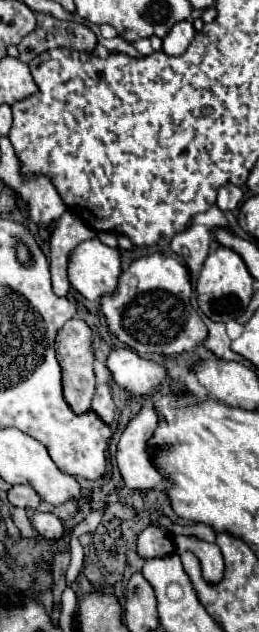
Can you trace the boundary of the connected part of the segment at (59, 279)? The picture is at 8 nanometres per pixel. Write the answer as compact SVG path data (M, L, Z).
M67 210L50 238L50 273L53 292L57 296L67 296L69 292L69 278L67 278L67 258L71 248L75 248L82 241L97 235L77 214Z

